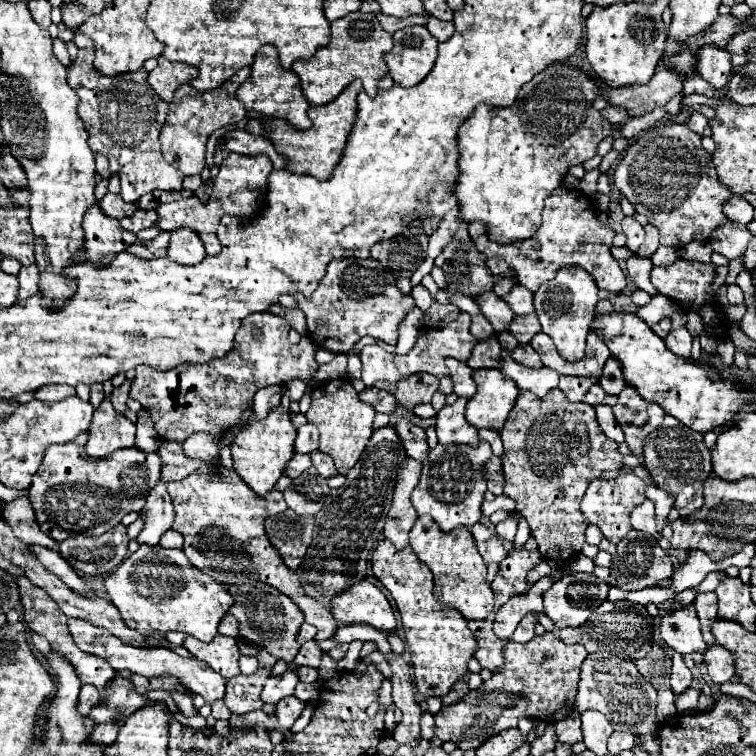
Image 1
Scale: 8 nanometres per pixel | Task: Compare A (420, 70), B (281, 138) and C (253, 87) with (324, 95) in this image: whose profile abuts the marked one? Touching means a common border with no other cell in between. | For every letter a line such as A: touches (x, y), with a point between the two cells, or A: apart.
A: touches (385, 53)
B: touches (341, 92)
C: touches (301, 86)

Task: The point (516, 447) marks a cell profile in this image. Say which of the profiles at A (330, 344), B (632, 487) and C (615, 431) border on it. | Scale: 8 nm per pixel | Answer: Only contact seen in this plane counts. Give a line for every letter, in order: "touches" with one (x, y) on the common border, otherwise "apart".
A: apart
B: touches (581, 500)
C: touches (601, 428)

